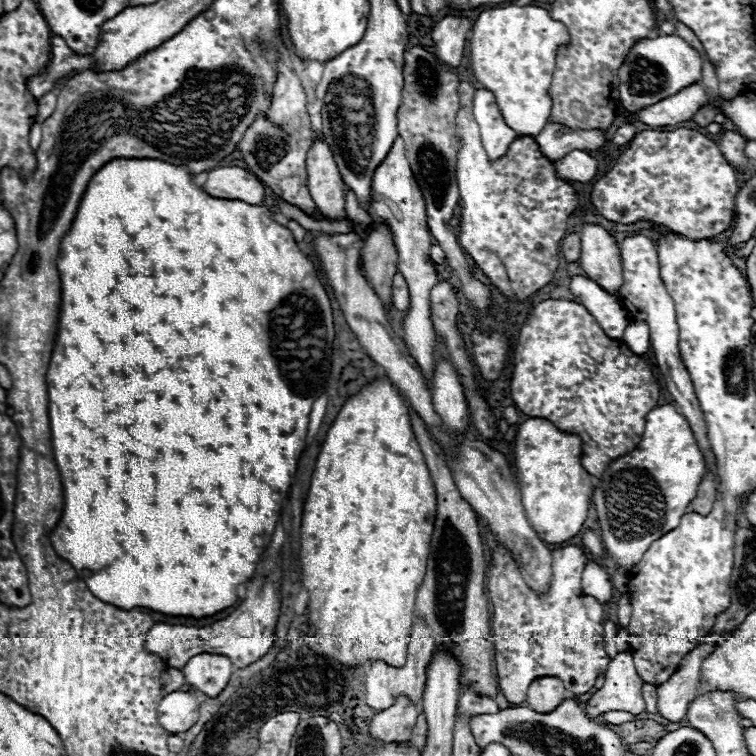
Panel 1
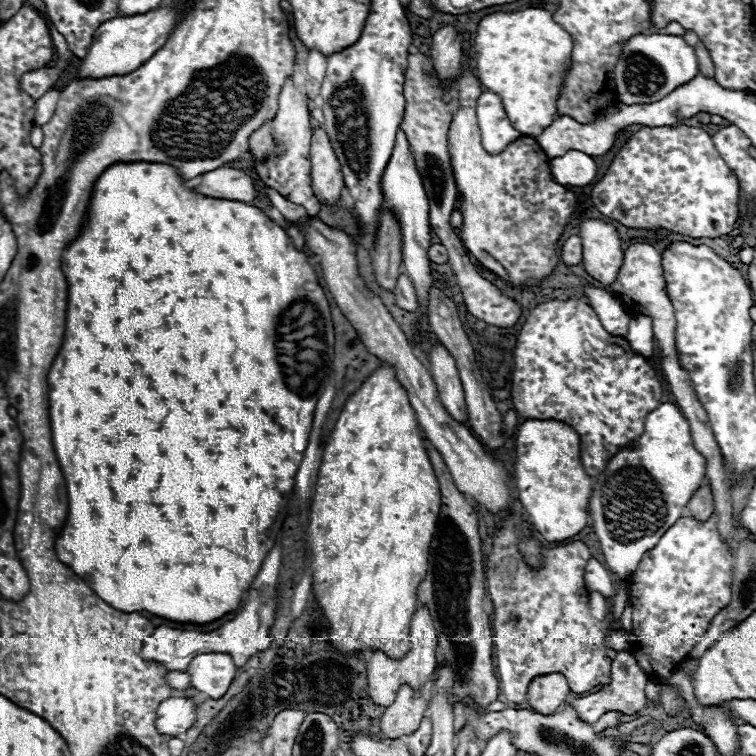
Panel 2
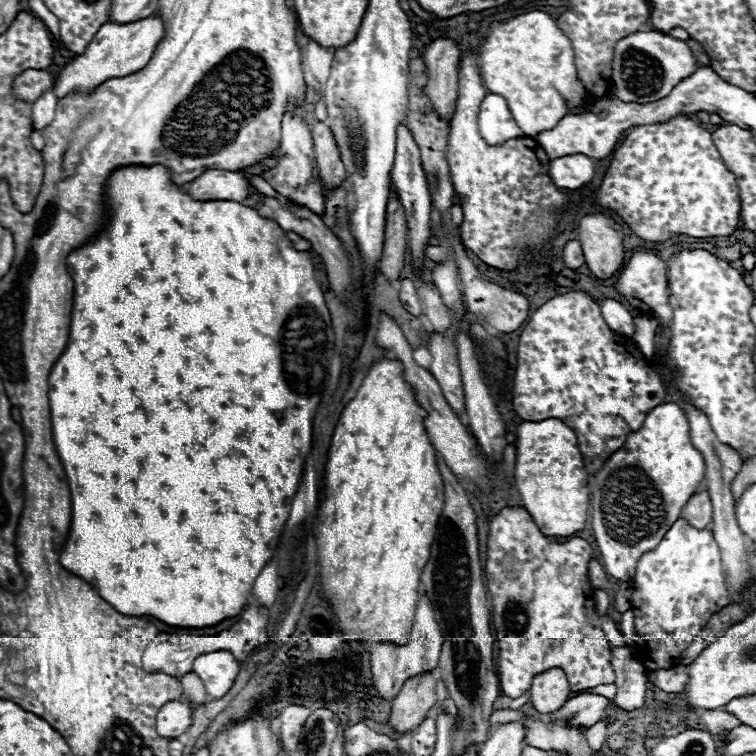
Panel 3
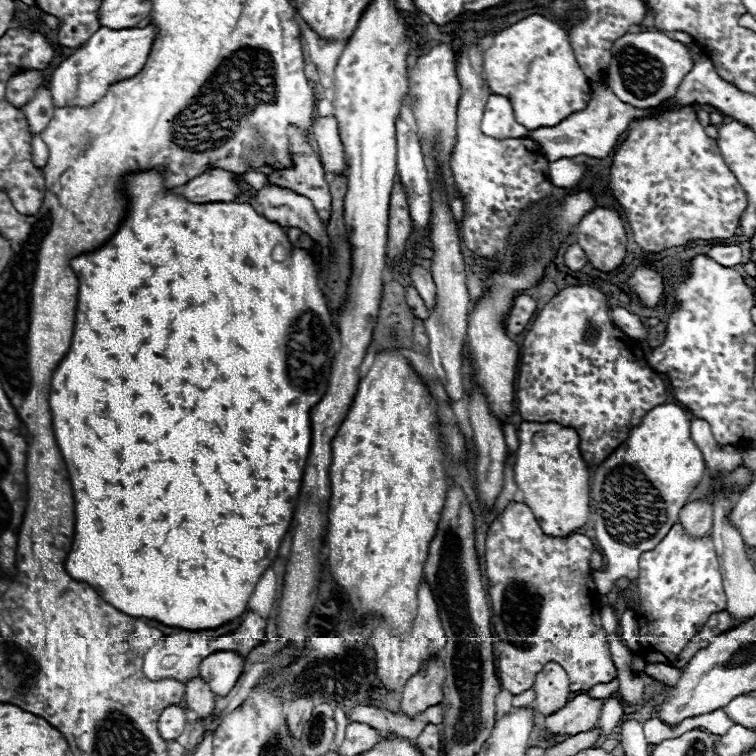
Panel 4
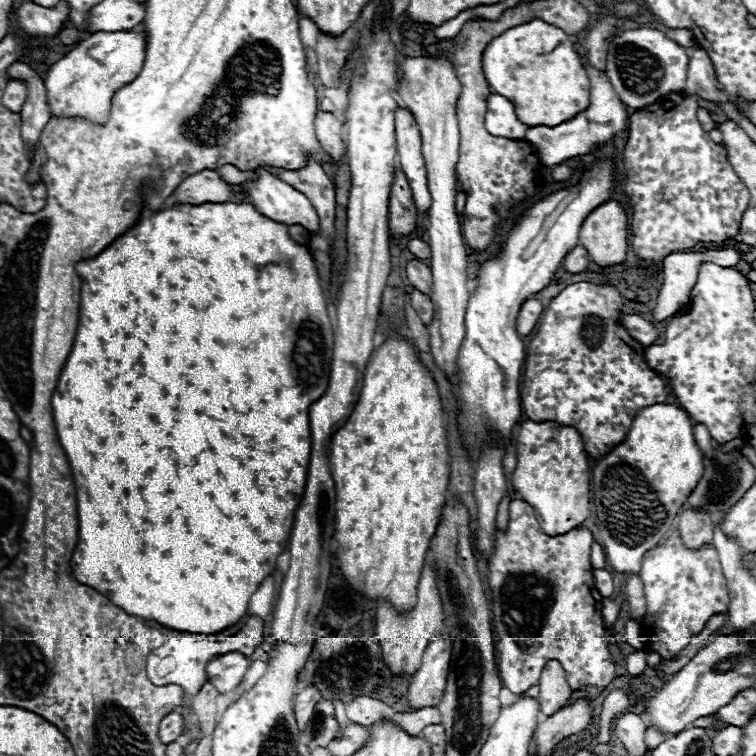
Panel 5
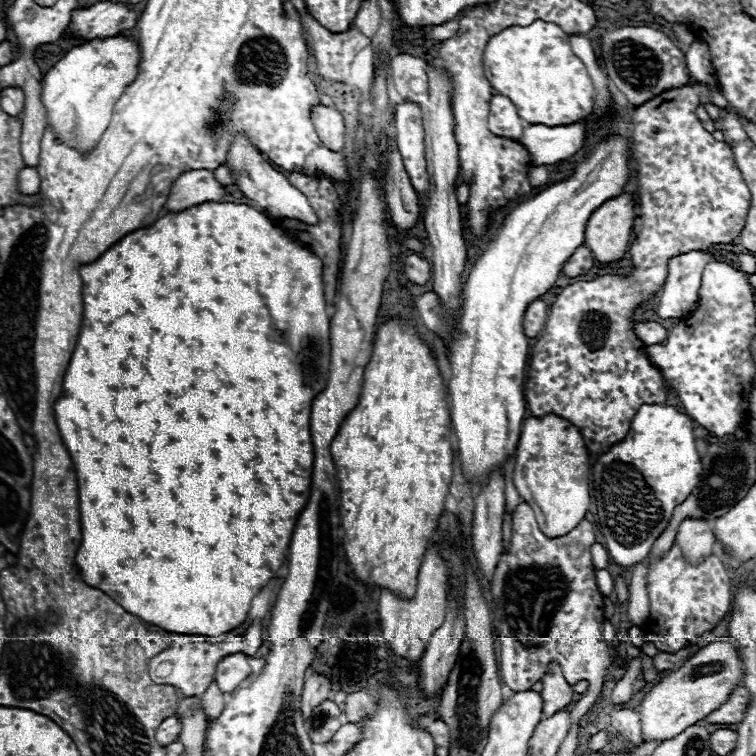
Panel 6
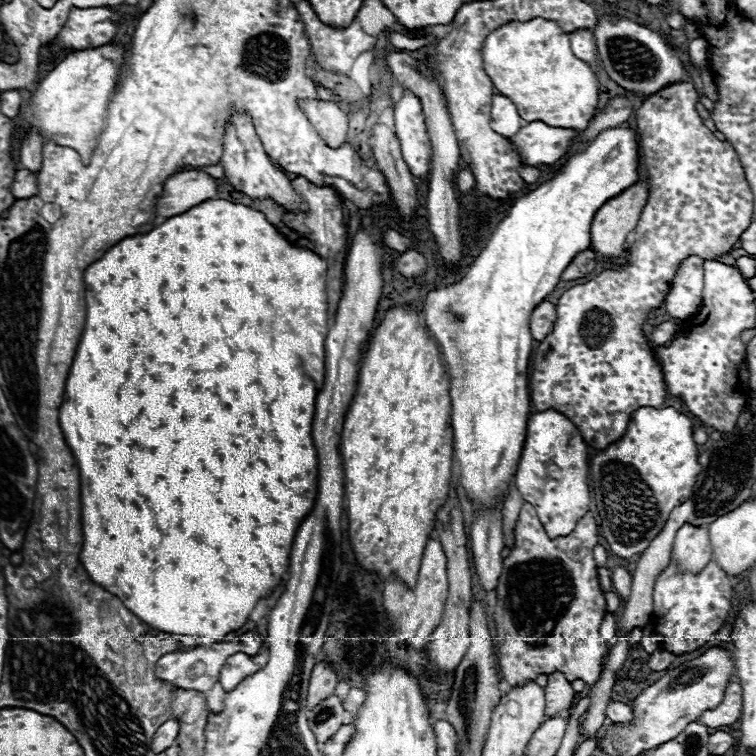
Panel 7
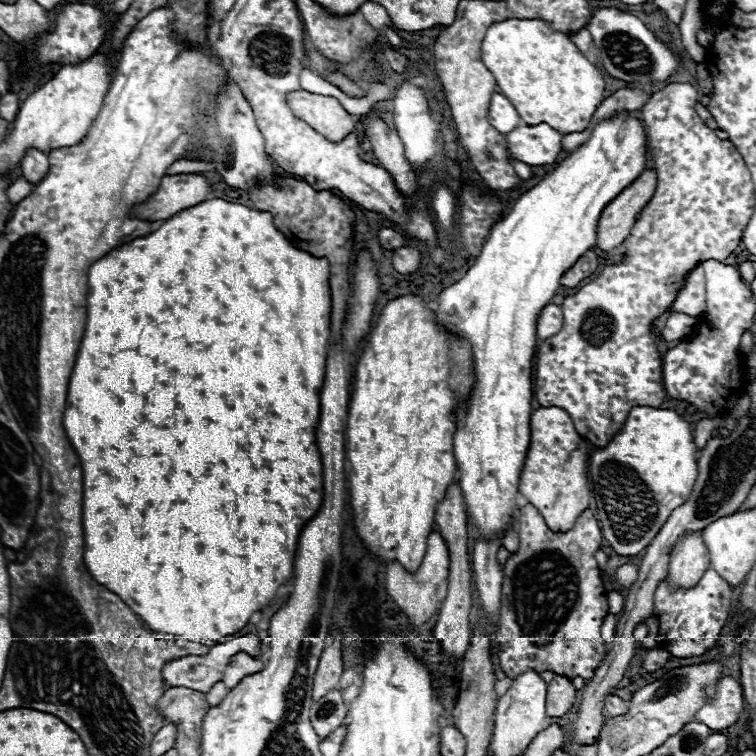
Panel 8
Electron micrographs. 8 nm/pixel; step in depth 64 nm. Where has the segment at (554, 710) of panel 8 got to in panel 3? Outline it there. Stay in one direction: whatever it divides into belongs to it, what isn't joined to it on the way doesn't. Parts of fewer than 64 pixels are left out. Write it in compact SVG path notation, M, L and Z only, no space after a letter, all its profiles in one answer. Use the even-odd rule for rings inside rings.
M552 668L534 676L530 686L530 702L540 714L554 712L570 698L570 684L560 668Z

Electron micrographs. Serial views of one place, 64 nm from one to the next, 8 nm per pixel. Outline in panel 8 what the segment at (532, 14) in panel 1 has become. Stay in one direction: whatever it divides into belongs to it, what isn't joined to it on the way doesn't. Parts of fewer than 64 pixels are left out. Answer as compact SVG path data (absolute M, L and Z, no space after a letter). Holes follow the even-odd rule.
M512 18L492 24L482 40L482 60L500 92L530 126L546 122L564 134L582 132L602 102L604 78L600 70L578 52L568 34L552 30L544 20Z

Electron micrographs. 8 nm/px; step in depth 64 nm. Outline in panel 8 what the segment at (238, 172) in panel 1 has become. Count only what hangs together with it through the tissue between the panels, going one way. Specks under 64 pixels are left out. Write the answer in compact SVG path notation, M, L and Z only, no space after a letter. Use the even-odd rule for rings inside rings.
M202 174L164 176L160 188L148 202L136 208L136 214L146 220L166 220L190 206L204 202L210 194L210 182Z

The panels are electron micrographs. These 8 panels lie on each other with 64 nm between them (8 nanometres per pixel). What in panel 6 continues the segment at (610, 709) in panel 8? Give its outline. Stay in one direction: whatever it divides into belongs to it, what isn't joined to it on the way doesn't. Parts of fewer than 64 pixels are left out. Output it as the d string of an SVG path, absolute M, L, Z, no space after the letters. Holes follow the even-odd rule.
M616 708L610 712L610 720L614 730L624 736L632 748L640 748L644 742L641 732L641 723L638 714L628 708Z

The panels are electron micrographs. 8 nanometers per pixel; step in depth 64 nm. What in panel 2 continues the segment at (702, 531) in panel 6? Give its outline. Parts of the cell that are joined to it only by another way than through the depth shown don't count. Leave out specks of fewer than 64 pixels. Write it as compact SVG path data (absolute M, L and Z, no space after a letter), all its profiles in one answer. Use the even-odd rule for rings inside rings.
M702 484L698 492L692 496L692 500L686 504L688 516L694 516L698 520L706 520L714 512L714 496L710 484Z

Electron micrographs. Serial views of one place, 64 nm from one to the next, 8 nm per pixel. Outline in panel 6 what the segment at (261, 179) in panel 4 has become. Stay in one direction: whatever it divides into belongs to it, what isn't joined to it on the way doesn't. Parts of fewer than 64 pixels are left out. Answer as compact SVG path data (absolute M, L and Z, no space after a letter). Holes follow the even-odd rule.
M224 164L214 170L214 176L216 176L216 180L220 180L220 184L234 184L236 182L232 170L228 166L224 166Z

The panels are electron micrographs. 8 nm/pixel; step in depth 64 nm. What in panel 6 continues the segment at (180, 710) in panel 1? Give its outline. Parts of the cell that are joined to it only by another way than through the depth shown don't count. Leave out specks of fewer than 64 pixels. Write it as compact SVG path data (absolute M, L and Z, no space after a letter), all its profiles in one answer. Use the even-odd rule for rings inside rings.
M178 716L166 718L166 720L158 726L158 730L156 730L156 740L158 740L158 744L160 744L160 746L168 746L168 744L176 742L178 736L180 736L180 730L182 730L182 722L180 722Z

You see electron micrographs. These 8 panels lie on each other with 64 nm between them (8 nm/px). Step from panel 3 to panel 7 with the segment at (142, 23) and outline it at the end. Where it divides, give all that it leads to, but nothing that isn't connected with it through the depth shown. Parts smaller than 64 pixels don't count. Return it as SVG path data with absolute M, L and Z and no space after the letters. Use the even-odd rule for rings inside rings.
M102 44L102 46L96 46L96 48L70 52L40 82L40 88L32 96L30 104L22 108L20 118L24 122L20 124L20 136L24 136L24 132L30 128L30 124L36 124L42 130L44 140L52 138L56 144L68 146L68 148L74 148L76 152L80 152L82 160L88 160L92 156L92 150L98 144L100 132L104 130L104 124L106 124L106 118L108 118L108 104L114 96L114 90L116 90L116 84L118 84L118 78L120 78L120 68L124 66L124 62L126 62L126 46L122 46L122 44Z

